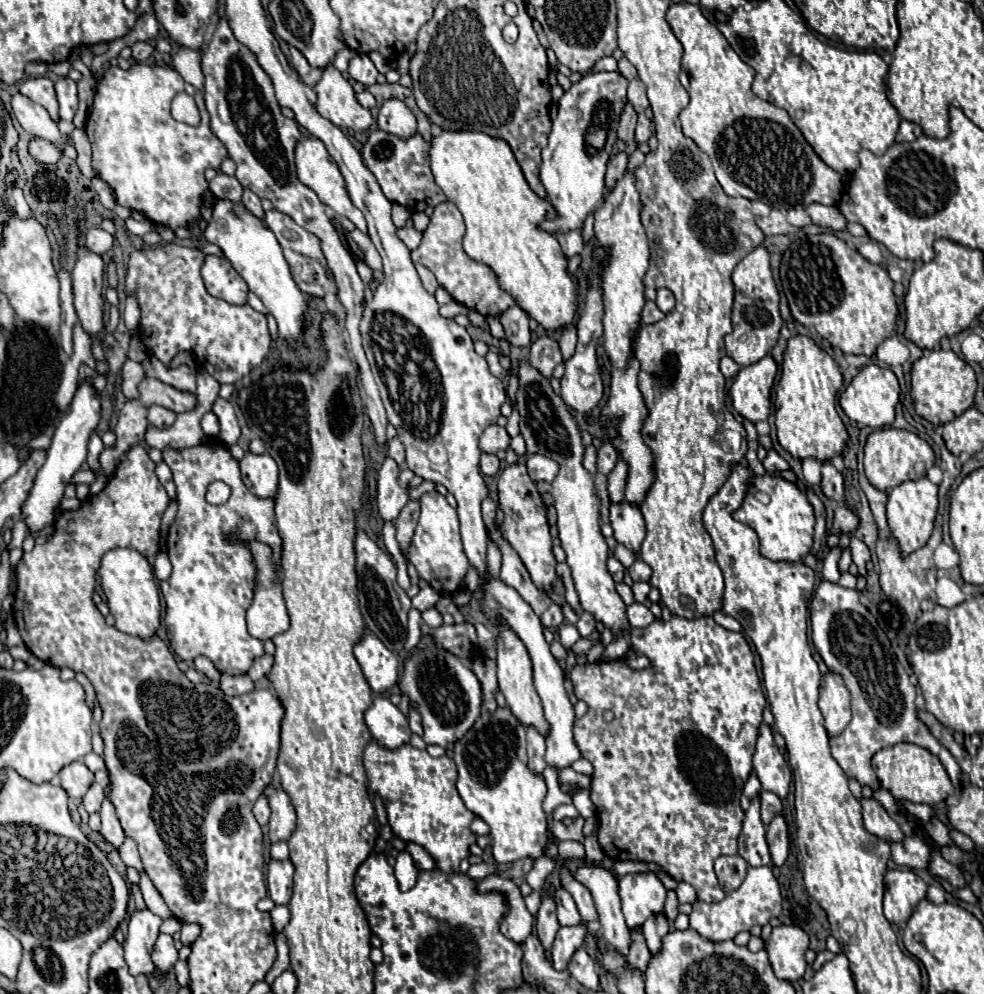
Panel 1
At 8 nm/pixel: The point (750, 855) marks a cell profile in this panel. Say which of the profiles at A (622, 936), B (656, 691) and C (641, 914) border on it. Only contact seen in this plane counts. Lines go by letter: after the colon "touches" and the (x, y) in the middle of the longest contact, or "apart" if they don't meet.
A: apart
B: touches (741, 830)
C: apart

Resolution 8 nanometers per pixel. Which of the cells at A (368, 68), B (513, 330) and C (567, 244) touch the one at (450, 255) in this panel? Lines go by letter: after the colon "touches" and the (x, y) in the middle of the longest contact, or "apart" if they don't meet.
A: apart
B: touches (507, 309)
C: apart

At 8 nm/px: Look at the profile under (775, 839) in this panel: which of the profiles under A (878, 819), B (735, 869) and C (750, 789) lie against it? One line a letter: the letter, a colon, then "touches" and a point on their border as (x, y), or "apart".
A: apart
B: apart
C: apart

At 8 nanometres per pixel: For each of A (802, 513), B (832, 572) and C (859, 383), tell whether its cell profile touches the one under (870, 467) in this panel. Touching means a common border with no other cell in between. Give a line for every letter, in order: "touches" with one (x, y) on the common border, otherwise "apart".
A: apart
B: apart
C: touches (882, 427)

